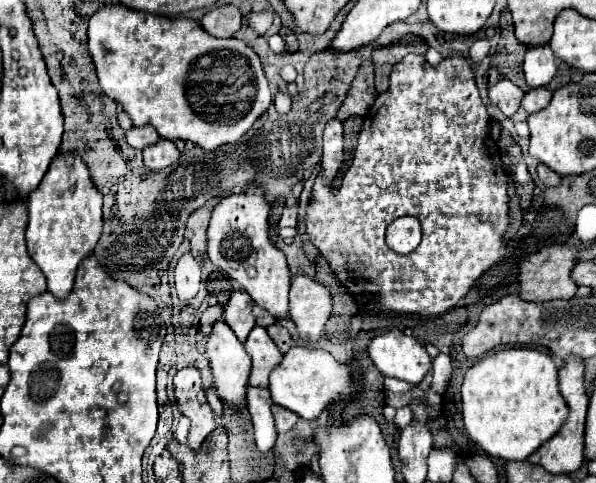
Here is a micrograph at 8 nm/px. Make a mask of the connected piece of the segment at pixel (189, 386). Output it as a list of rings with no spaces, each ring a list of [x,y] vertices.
[[[188,366],[176,372],[174,376],[174,396],[180,412],[190,418],[190,434],[188,434],[188,446],[192,450],[198,450],[206,436],[216,428],[214,414],[208,406],[202,378],[198,368]]]

